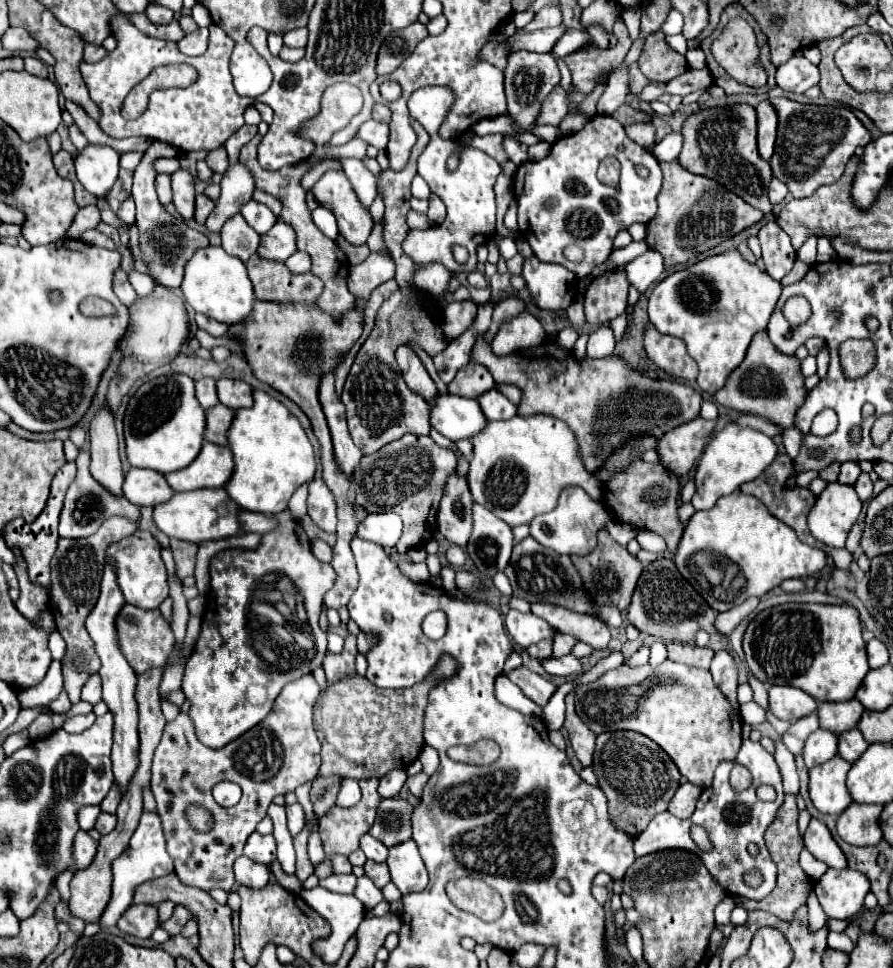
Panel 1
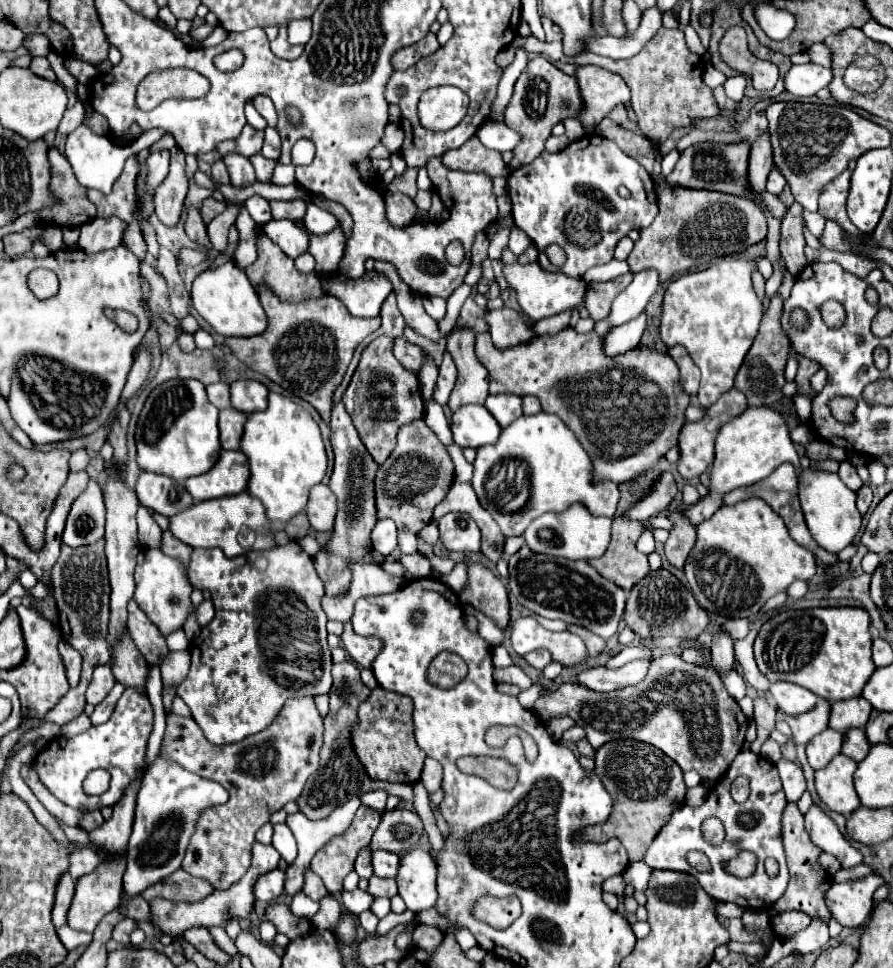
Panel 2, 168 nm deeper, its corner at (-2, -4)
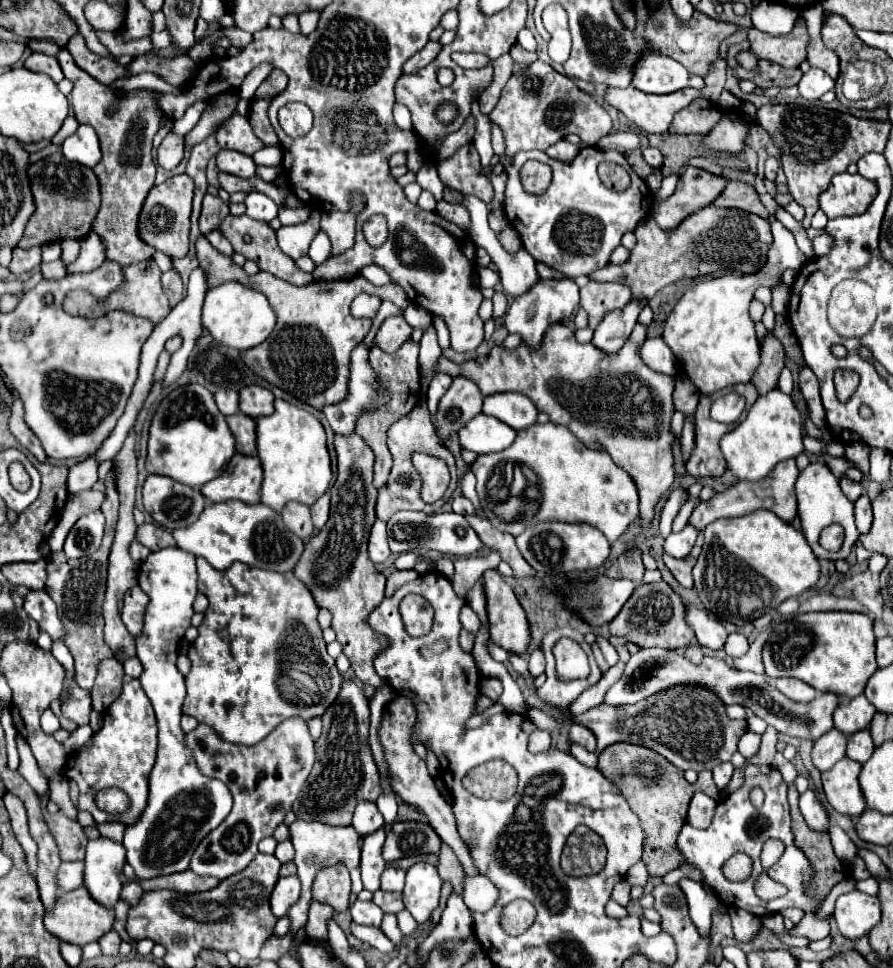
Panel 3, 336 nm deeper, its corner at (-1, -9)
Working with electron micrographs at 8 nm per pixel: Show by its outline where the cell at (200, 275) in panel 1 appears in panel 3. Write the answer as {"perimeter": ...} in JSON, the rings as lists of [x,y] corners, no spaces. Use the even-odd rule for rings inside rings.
{"perimeter":[[[226,282],[206,292],[202,306],[202,326],[212,334],[216,342],[244,352],[248,348],[262,344],[270,336],[270,332],[276,326],[276,314],[268,298],[260,292],[238,282]]]}

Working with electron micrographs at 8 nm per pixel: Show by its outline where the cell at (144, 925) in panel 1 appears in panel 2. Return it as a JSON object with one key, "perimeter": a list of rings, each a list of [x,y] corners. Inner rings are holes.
{"perimeter":[[[127,917],[127,919],[123,919],[123,921],[115,927],[115,931],[113,931],[113,939],[115,939],[117,943],[129,945],[129,935],[131,935],[135,929],[137,929],[137,921]]]}

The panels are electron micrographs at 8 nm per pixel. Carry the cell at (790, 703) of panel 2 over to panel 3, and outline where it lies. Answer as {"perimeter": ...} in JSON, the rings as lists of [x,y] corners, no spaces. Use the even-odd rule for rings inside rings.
{"perimeter":[[[778,678],[774,680],[774,686],[788,698],[796,702],[810,702],[816,698],[816,690],[812,686],[806,686],[806,682],[798,678]]]}

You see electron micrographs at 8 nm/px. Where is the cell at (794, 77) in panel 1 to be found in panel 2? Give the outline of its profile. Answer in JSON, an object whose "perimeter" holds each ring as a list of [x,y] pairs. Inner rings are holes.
{"perimeter":[[[815,63],[793,65],[785,75],[785,89],[795,97],[811,97],[819,89],[827,87],[831,81],[831,69],[819,67]]]}

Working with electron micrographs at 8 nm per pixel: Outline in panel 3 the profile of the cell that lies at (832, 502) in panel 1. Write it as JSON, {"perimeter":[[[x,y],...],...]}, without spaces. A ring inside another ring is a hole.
{"perimeter":[[[810,464],[806,470],[800,472],[798,480],[796,480],[796,496],[798,496],[798,516],[800,516],[800,522],[802,522],[802,534],[806,536],[808,544],[812,546],[814,554],[818,558],[826,558],[826,560],[838,560],[838,558],[846,558],[852,550],[852,546],[856,544],[858,540],[858,530],[856,530],[856,524],[854,524],[854,504],[844,496],[844,492],[840,490],[840,484],[838,484],[838,478],[828,470],[826,464]],[[838,522],[842,528],[844,528],[844,544],[838,552],[828,552],[820,546],[818,542],[818,536],[820,536],[820,530]]]}

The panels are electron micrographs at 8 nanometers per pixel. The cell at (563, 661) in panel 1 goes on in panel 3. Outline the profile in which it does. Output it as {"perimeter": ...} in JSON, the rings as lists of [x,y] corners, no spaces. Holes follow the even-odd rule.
{"perimeter":[[[642,648],[636,654],[632,654],[630,662],[626,664],[624,676],[608,690],[606,694],[606,704],[612,706],[626,706],[626,704],[636,704],[656,692],[662,692],[670,686],[678,684],[696,684],[696,686],[706,686],[722,698],[722,704],[738,704],[744,708],[752,708],[752,712],[762,718],[766,724],[774,726],[778,732],[794,736],[794,738],[804,738],[804,740],[818,740],[822,734],[832,730],[832,712],[840,704],[840,698],[836,694],[818,694],[812,702],[794,702],[786,698],[782,692],[778,692],[774,686],[770,686],[766,674],[756,674],[756,672],[744,672],[728,666],[724,660],[714,658],[714,656],[704,656],[700,664],[690,662],[684,654],[666,650],[666,648]]]}

